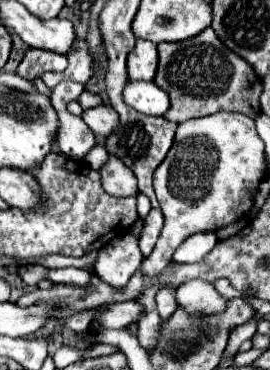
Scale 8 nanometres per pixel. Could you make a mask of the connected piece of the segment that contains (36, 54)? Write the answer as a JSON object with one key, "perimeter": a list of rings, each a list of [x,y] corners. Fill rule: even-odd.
{"perimeter":[[[30,49],[26,53],[26,57],[22,59],[22,63],[18,65],[16,73],[24,79],[28,79],[30,83],[34,83],[38,77],[42,77],[42,73],[48,71],[64,71],[68,65],[64,55],[58,53],[50,53],[50,51],[42,51],[42,49]]]}

